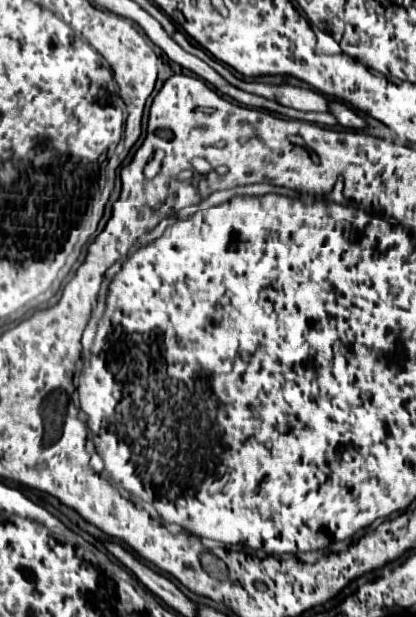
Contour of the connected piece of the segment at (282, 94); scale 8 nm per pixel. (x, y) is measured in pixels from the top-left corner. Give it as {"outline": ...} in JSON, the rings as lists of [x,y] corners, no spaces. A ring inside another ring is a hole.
{"outline":[[[176,31],[172,35],[172,39],[188,53],[196,55],[198,59],[205,61],[212,69],[216,69],[226,81],[230,81],[234,87],[242,89],[242,91],[250,91],[254,95],[260,95],[260,97],[266,97],[270,101],[276,101],[284,107],[292,107],[292,109],[300,109],[300,111],[330,111],[330,99],[328,97],[322,97],[322,93],[316,93],[314,89],[302,89],[302,87],[292,87],[292,85],[266,85],[266,83],[260,83],[260,81],[246,81],[246,79],[240,79],[236,77],[226,65],[222,65],[220,61],[212,59],[210,55],[200,49],[200,47],[194,47],[180,31]]]}

